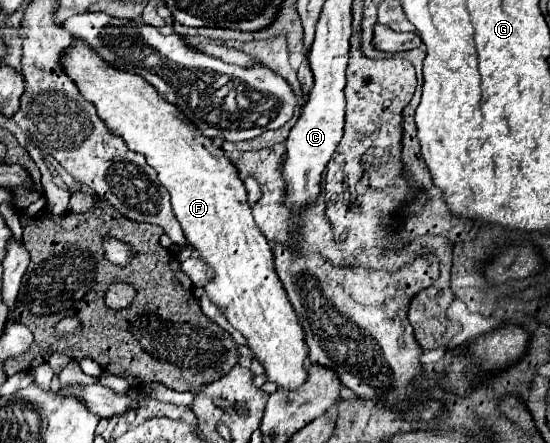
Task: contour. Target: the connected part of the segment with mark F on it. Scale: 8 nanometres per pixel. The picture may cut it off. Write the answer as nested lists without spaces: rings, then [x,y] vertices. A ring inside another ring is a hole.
[[[74,40],[74,44],[64,56],[62,66],[66,68],[66,74],[70,74],[70,78],[78,84],[82,96],[86,96],[96,106],[98,116],[106,122],[106,126],[114,134],[120,134],[130,150],[144,154],[148,164],[158,172],[158,182],[170,192],[174,216],[178,218],[188,244],[194,248],[198,258],[212,270],[212,280],[204,286],[210,302],[216,304],[226,316],[226,320],[232,324],[232,328],[246,338],[246,346],[252,350],[252,354],[264,368],[266,382],[274,382],[278,384],[278,388],[288,390],[300,388],[308,378],[306,334],[294,314],[294,308],[286,296],[282,282],[278,280],[272,246],[258,230],[258,226],[254,226],[250,204],[246,202],[246,188],[238,176],[236,166],[224,156],[220,148],[212,144],[208,136],[194,128],[192,122],[184,118],[184,114],[174,104],[166,102],[142,76],[110,66],[84,42]]]

